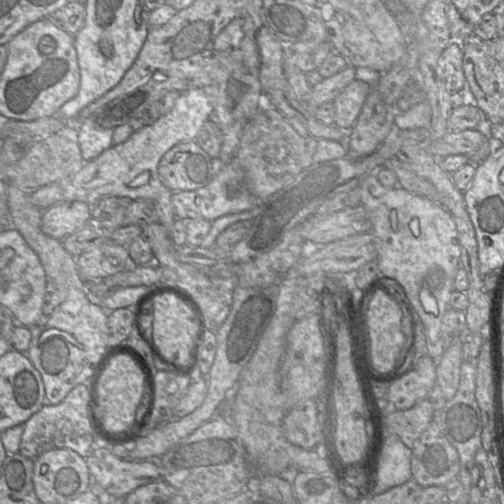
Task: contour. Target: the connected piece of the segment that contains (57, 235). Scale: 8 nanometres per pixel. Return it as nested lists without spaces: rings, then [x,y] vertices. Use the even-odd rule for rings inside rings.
[[[64,201],[42,212],[42,231],[52,238],[63,240],[79,230],[92,218],[92,206],[82,201]]]

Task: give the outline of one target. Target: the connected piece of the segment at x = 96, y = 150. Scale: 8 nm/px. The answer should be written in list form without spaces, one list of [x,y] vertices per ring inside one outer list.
[[[92,117],[78,120],[73,136],[80,146],[85,162],[95,159],[113,146],[113,130],[100,127]]]

